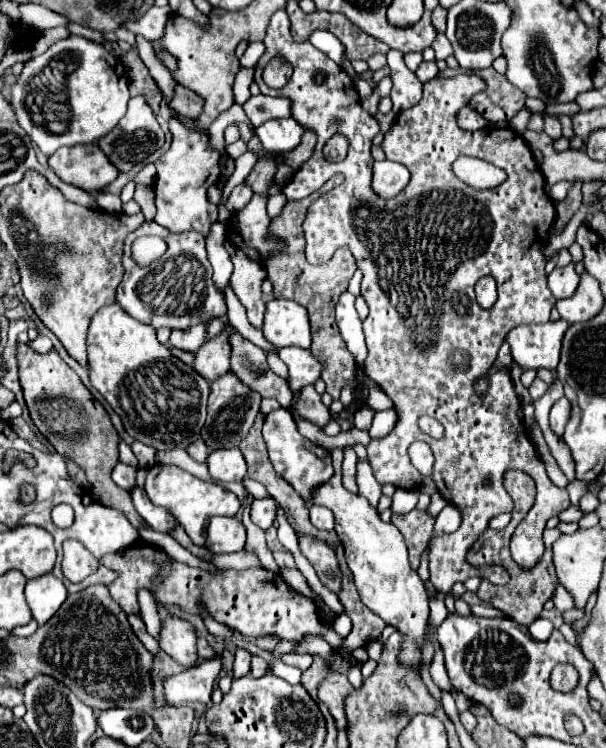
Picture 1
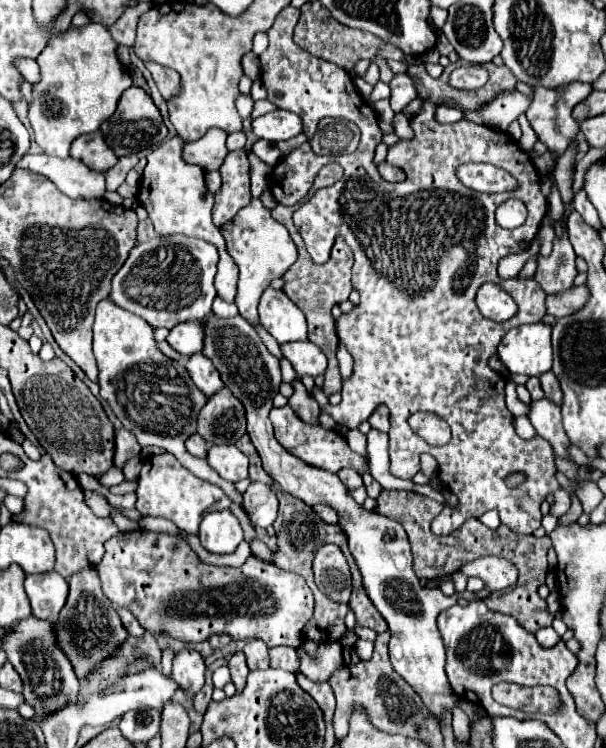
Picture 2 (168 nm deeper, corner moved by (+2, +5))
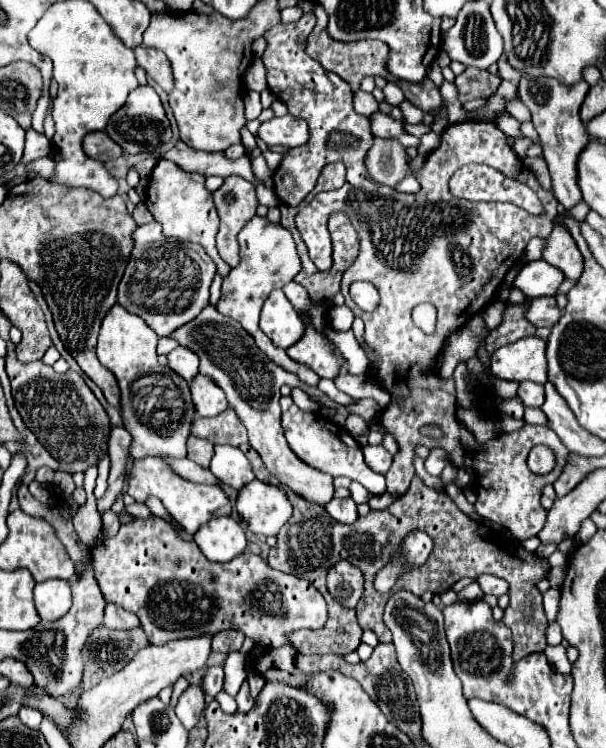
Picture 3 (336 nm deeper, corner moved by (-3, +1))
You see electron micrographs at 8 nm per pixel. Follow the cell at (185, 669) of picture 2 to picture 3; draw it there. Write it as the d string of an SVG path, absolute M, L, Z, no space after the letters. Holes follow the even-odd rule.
M194 684L190 686L178 700L176 704L176 716L180 718L180 722L184 724L184 728L190 732L198 720L200 720L200 714L204 710L204 692L200 688L200 684Z

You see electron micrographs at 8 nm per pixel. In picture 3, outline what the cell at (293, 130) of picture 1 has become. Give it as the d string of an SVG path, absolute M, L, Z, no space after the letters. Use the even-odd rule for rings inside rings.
M292 114L282 118L272 118L258 128L258 136L268 144L280 144L286 148L296 148L308 142L308 124Z

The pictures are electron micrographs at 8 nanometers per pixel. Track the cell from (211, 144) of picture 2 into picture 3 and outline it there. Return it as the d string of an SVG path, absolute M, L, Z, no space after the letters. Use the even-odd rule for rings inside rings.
M176 142L176 146L172 150L168 150L166 154L160 154L160 158L172 160L186 172L198 172L204 176L222 176L222 178L230 176L230 174L238 174L238 176L246 178L248 182L252 182L254 186L262 184L262 180L258 180L254 176L250 158L246 158L246 156L242 156L238 160L228 160L228 158L224 158L222 152L208 154L202 150L194 150L184 142Z

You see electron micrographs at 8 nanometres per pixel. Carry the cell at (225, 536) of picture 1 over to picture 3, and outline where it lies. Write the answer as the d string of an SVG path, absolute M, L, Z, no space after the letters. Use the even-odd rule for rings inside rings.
M212 518L194 534L194 542L200 546L210 562L230 562L246 548L246 536L242 526L230 518Z

